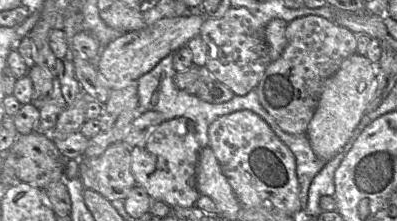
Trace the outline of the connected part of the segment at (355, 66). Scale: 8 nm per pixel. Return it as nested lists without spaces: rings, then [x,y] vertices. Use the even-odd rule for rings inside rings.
[[[357,53],[346,58],[337,72],[323,85],[315,113],[306,135],[316,156],[330,161],[348,143],[376,91],[377,67]]]

